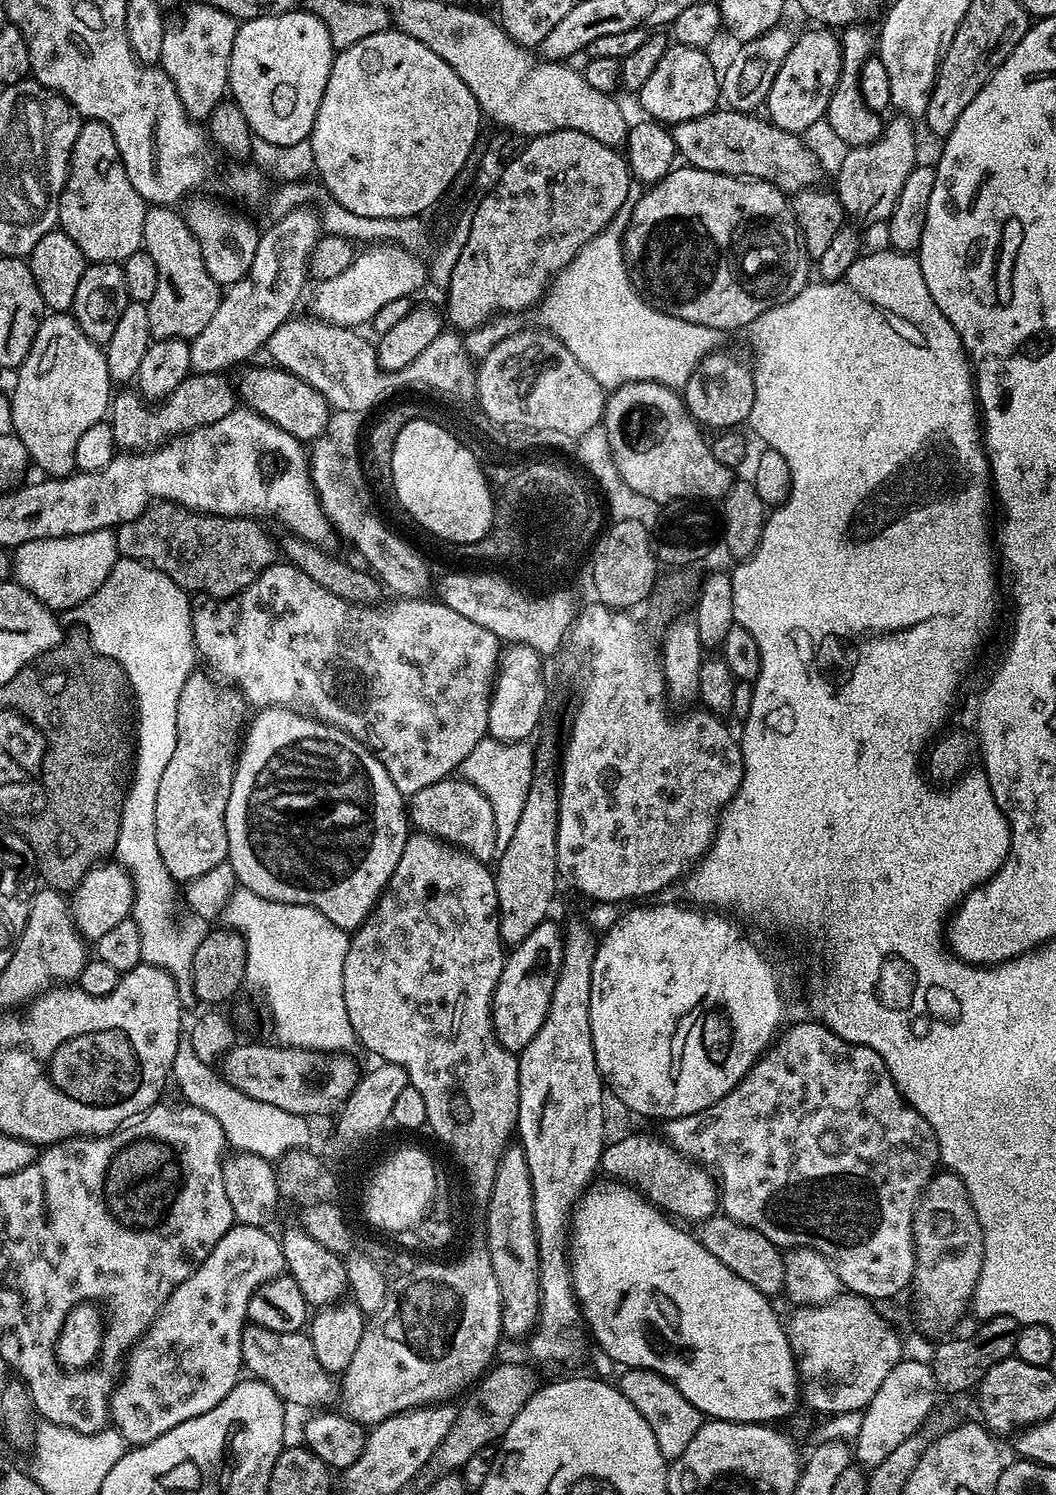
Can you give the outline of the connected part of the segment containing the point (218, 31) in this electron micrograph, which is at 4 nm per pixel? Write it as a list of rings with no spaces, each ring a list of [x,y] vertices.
[[[207,2],[188,4],[180,12],[176,21],[169,23],[164,29],[162,38],[162,54],[159,67],[174,82],[174,90],[178,90],[178,98],[182,98],[182,106],[193,122],[207,121],[211,112],[228,92],[228,59],[234,50],[234,38],[238,27],[237,20],[230,14],[210,6]]]

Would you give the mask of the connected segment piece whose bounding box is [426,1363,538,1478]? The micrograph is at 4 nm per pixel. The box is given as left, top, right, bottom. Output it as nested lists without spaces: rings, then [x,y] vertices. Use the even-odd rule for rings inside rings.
[[[498,1364],[485,1371],[479,1383],[467,1393],[469,1396],[465,1398],[464,1405],[456,1408],[454,1426],[450,1426],[450,1434],[442,1438],[438,1450],[434,1450],[434,1454],[428,1459],[426,1472],[427,1475],[430,1474],[429,1477],[435,1478],[463,1469],[464,1464],[470,1462],[474,1454],[478,1454],[478,1450],[499,1441],[510,1426],[510,1422],[514,1422],[520,1407],[535,1394],[538,1381],[528,1376],[527,1370],[522,1365]]]

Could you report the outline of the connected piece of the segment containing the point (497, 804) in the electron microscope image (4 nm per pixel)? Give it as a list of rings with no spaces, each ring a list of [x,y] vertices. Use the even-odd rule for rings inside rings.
[[[485,738],[466,754],[462,765],[463,779],[468,780],[482,794],[486,794],[486,802],[490,802],[490,810],[494,810],[494,830],[497,837],[507,838],[514,834],[518,827],[518,818],[522,818],[522,806],[526,806],[526,794],[532,781],[533,745],[528,742],[510,740],[494,740]]]

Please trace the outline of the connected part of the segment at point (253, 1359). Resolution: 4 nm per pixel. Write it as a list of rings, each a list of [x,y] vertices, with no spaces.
[[[247,1323],[242,1334],[242,1360],[244,1368],[250,1370],[255,1379],[266,1382],[285,1405],[312,1408],[315,1404],[332,1406],[337,1403],[337,1377],[318,1362],[318,1354],[314,1354],[314,1346],[303,1331],[275,1332],[260,1324]]]

